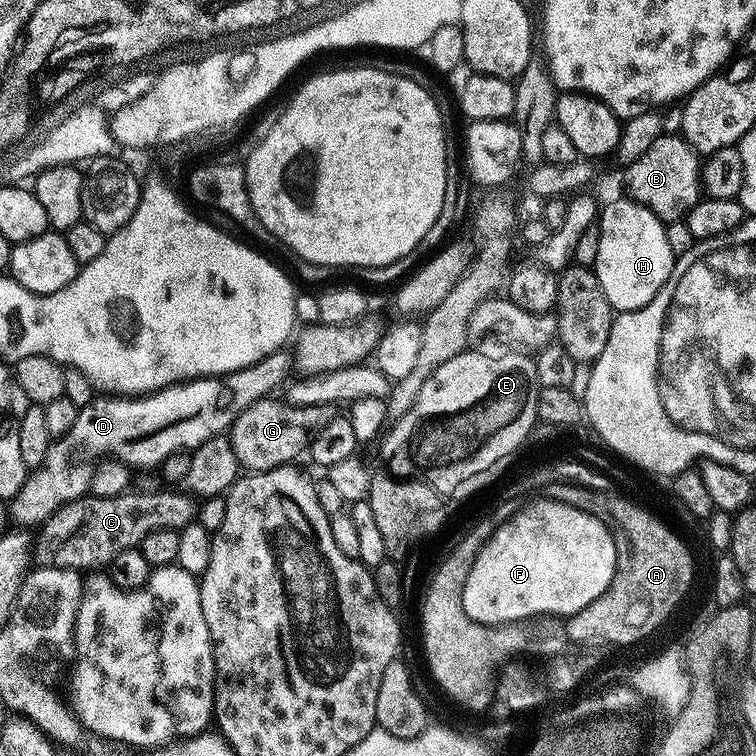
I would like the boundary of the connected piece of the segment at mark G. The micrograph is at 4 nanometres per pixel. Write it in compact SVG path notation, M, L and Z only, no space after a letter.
M263 398L246 406L238 414L232 427L226 435L232 450L236 455L236 461L241 469L249 473L265 472L271 468L282 468L296 462L301 455L305 455L306 449L312 443L312 437L338 415L337 409L331 404L324 405L294 405L287 399Z

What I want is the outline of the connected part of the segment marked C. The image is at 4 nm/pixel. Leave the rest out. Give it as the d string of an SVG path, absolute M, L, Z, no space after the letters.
M135 490L123 492L121 496L93 496L85 494L80 496L74 502L63 504L61 508L54 514L55 519L52 520L43 535L39 535L33 539L30 544L30 560L35 567L38 568L74 568L77 570L86 570L90 564L92 566L104 566L115 558L120 551L128 548L128 540L134 528L134 510L142 508L152 508L156 512L156 490L148 490L145 496L139 496Z

